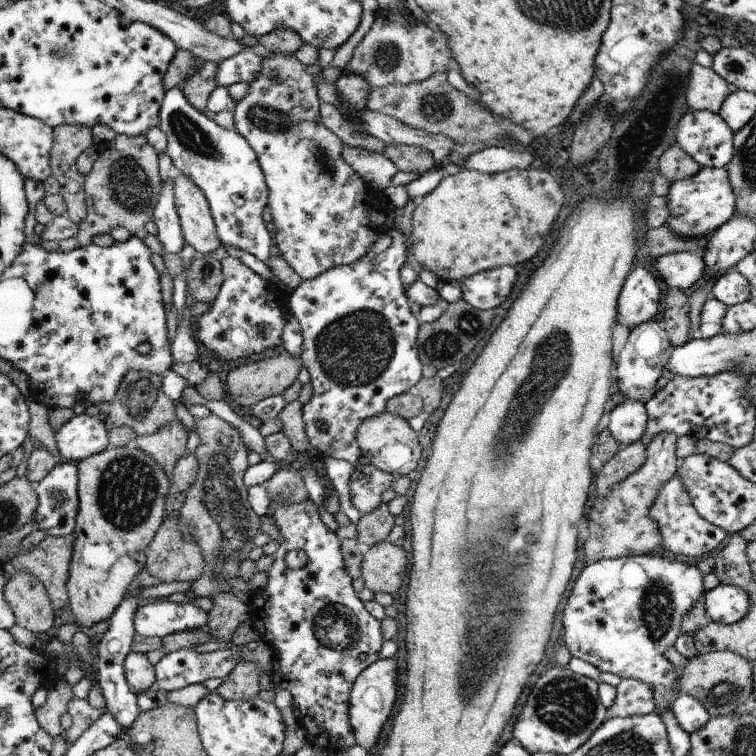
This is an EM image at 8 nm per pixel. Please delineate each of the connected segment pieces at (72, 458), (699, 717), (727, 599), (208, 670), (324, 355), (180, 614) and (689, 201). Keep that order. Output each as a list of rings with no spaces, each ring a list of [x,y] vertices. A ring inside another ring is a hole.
[[[74,415],[55,433],[58,452],[63,462],[80,462],[110,446],[104,417]]]
[[[682,692],[675,698],[670,711],[679,727],[689,735],[704,728],[711,717],[699,700]]]
[[[720,584],[705,592],[705,614],[715,623],[731,625],[742,620],[749,611],[751,598],[745,587]]]
[[[232,647],[209,653],[180,649],[166,654],[157,664],[157,686],[164,692],[228,676],[239,662]]]
[[[396,227],[388,228],[378,232],[376,240],[372,246],[358,260],[350,264],[336,265],[328,270],[322,271],[312,280],[302,281],[300,286],[293,289],[289,298],[290,314],[298,321],[303,336],[303,351],[301,354],[302,366],[306,367],[311,376],[313,386],[313,395],[306,404],[303,404],[303,421],[305,422],[305,431],[309,442],[312,443],[321,454],[321,459],[326,462],[325,456],[332,456],[334,463],[346,463],[348,467],[360,462],[361,450],[356,442],[356,429],[363,420],[384,412],[387,402],[399,394],[412,391],[413,386],[422,378],[423,362],[419,359],[420,350],[417,343],[417,334],[419,331],[418,320],[410,311],[410,302],[405,295],[405,286],[400,280],[399,270],[406,264],[408,256],[408,240],[404,233]]]
[[[154,600],[152,604],[140,607],[134,615],[135,632],[143,637],[166,637],[180,631],[202,629],[209,621],[207,612],[188,602]]]
[[[701,167],[694,176],[673,181],[665,198],[669,217],[664,225],[683,239],[708,237],[735,216],[735,194],[725,167]]]

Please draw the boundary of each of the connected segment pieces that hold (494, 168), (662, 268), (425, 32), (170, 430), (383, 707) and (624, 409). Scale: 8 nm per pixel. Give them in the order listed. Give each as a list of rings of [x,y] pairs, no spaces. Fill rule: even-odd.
[[[488,147],[458,161],[461,160],[466,169],[474,169],[481,173],[501,173],[512,169],[528,169],[535,157],[528,151],[518,152],[506,147]]]
[[[682,251],[657,257],[652,268],[656,268],[656,272],[659,274],[658,278],[664,280],[670,289],[686,290],[686,288],[694,286],[702,278],[704,267],[702,257],[692,254],[691,251]]]
[[[379,9],[370,30],[356,45],[352,58],[348,61],[344,71],[356,73],[364,77],[372,90],[376,87],[385,87],[390,83],[410,84],[411,82],[426,80],[431,74],[446,73],[450,70],[449,64],[453,55],[447,37],[439,30],[429,28],[416,20],[410,12],[403,14],[398,11]]]
[[[180,420],[162,425],[149,435],[137,435],[138,448],[154,457],[166,474],[173,475],[176,461],[188,452],[188,432]]]
[[[394,658],[378,659],[363,670],[354,681],[349,698],[349,719],[355,734],[355,741],[367,751],[378,744],[382,728],[388,722],[392,708],[396,704],[396,692],[398,692],[396,674],[398,674],[398,664]]]
[[[626,399],[606,414],[604,424],[622,448],[638,442],[647,427],[645,404]]]

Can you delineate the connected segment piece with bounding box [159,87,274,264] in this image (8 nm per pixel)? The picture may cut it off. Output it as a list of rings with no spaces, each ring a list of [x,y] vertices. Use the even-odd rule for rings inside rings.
[[[178,87],[165,91],[164,102],[160,110],[159,128],[166,134],[168,144],[166,153],[172,159],[174,171],[188,175],[208,199],[209,209],[217,230],[216,234],[221,244],[224,247],[234,246],[234,248],[246,250],[267,264],[271,252],[274,251],[274,236],[266,229],[266,223],[262,219],[264,208],[268,205],[269,190],[258,157],[248,141],[235,130],[222,128],[213,119],[213,115],[195,108],[185,97],[184,90]]]

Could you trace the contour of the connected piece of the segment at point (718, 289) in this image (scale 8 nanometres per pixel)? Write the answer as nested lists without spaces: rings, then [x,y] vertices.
[[[736,269],[728,270],[726,274],[716,278],[710,297],[718,299],[727,307],[748,301],[750,298],[750,283]]]

